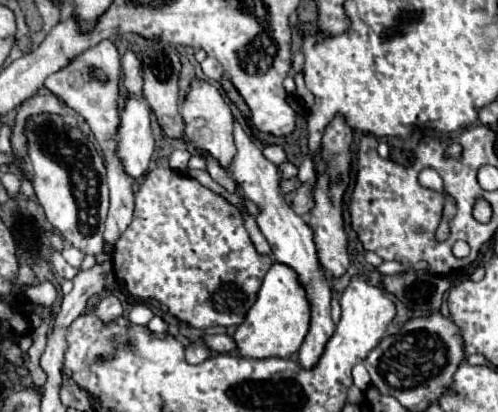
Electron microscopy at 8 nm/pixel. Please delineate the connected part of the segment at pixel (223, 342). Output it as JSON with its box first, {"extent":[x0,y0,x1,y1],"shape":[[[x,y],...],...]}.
{"extent":[206,335,236,353],"shape":[[[206,335],[206,343],[218,353],[230,353],[236,349],[236,341],[230,335]]]}

